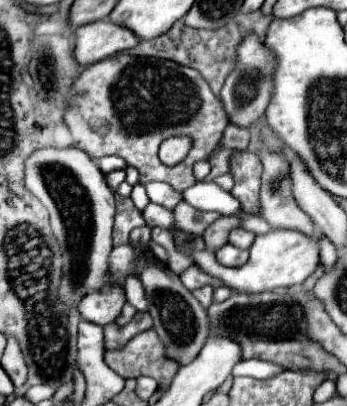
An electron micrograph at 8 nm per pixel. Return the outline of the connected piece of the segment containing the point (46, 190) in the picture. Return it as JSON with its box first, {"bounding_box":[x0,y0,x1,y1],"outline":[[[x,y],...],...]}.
{"bounding_box":[25,149,115,307],"outline":[[[39,149],[25,163],[25,187],[39,197],[49,211],[51,231],[63,255],[63,275],[57,301],[77,307],[81,297],[105,285],[107,257],[113,249],[111,229],[115,199],[105,183],[105,175],[81,149]]]}

